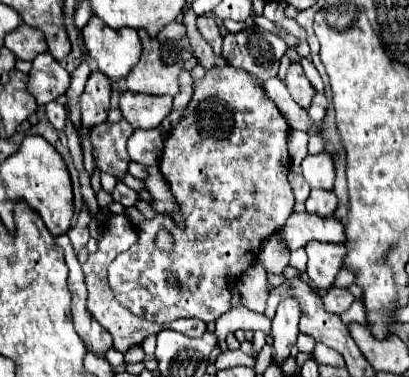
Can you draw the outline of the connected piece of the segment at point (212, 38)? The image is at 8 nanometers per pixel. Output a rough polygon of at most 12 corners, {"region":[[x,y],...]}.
{"region":[[201,16],[199,32],[221,54],[221,34],[213,18]]}

